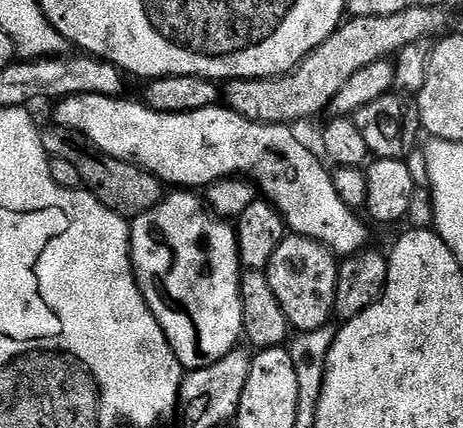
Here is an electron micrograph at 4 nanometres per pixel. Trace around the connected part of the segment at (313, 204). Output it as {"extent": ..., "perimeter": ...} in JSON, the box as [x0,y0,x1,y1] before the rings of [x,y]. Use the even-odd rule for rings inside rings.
{"extent":[52,94,370,256],"perimeter":[[[76,94],[54,105],[57,107],[53,110],[52,121],[59,126],[70,126],[72,130],[77,130],[92,140],[97,149],[119,160],[127,160],[141,166],[160,178],[162,183],[173,188],[197,188],[193,186],[204,188],[213,182],[221,181],[222,178],[244,176],[256,183],[264,201],[271,203],[279,211],[281,219],[292,233],[302,234],[305,238],[314,238],[316,242],[322,242],[338,256],[354,254],[370,245],[368,228],[357,219],[358,211],[347,208],[347,204],[339,200],[339,192],[335,192],[332,173],[328,169],[325,171],[326,163],[320,157],[317,159],[289,131],[292,129],[288,125],[265,126],[262,122],[252,122],[224,104],[208,106],[199,112],[160,114],[140,101],[137,101],[138,103],[125,101],[124,97],[108,98],[98,94]]]}

